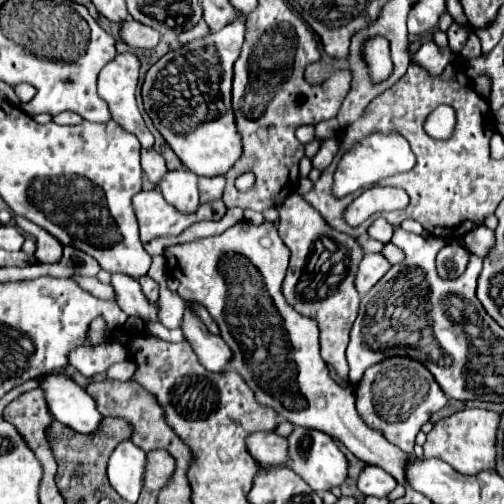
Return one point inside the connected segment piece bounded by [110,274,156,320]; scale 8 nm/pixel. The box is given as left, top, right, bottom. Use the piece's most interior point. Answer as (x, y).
(129, 297)

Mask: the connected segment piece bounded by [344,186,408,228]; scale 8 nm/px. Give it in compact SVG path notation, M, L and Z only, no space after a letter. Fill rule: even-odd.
M374 186L366 192L362 192L344 212L344 220L348 226L356 228L364 220L368 220L376 212L392 212L402 210L408 204L408 196L400 188L386 188L386 186Z

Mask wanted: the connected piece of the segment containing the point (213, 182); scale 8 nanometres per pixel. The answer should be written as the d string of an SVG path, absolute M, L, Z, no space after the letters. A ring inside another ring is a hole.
M218 176L218 178L198 178L198 190L200 190L202 202L210 202L210 200L220 198L224 184L226 182L224 182L222 176Z

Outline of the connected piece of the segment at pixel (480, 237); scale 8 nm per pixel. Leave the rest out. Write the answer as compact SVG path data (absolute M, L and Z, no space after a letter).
M482 226L482 228L476 228L474 232L468 232L464 236L464 242L472 254L476 254L478 258L484 258L488 248L494 244L494 232Z

